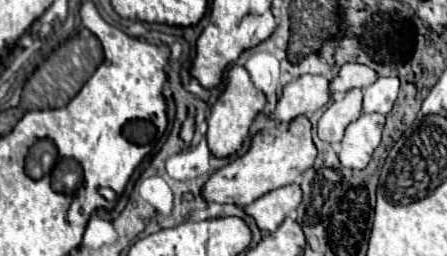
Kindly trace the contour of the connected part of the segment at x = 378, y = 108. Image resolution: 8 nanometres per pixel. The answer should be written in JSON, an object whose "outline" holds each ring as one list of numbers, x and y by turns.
{"outline":[[380,77,368,89,364,89,364,113,382,113,386,115,398,95,400,81,396,77]]}

